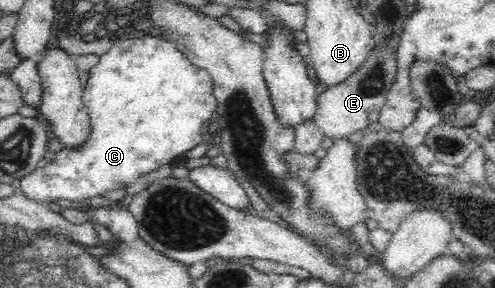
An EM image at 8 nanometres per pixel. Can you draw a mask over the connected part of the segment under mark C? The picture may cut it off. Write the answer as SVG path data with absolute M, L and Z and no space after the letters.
M142 37L142 39L132 39L132 41L130 39L124 39L118 45L114 45L108 53L101 55L100 63L97 63L89 70L89 78L83 91L83 102L88 108L91 123L89 139L85 141L85 144L81 145L81 148L63 148L56 154L54 161L51 161L49 165L46 165L43 169L36 169L30 175L19 180L17 182L17 188L26 197L46 205L54 203L54 201L60 201L60 199L64 199L64 201L82 202L85 199L90 199L90 197L98 197L102 193L110 193L110 191L122 189L122 185L128 187L140 175L149 174L163 165L173 165L189 149L203 143L202 127L207 125L206 122L212 117L212 113L217 108L217 101L213 94L213 79L209 76L209 73L205 69L194 65L189 59L186 59L185 54L177 48L176 42L160 37Z

